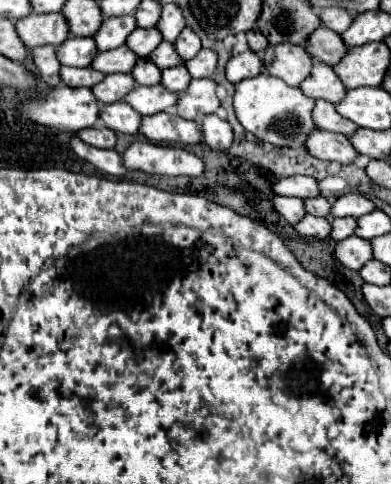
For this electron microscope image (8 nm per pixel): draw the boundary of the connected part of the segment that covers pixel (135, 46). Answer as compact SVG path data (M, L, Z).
M136 28L136 32L132 32L126 40L128 48L132 52L136 52L140 58L146 58L158 44L160 44L160 32L156 32L156 28Z

